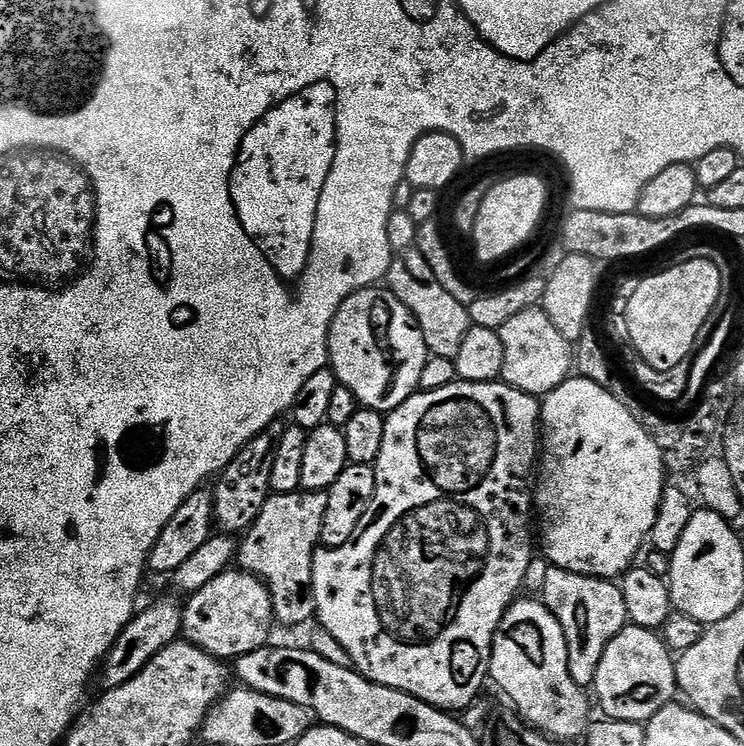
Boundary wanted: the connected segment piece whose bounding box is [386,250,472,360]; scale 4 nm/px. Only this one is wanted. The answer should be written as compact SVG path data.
M409 250L393 255L392 265L388 267L386 287L410 310L410 314L416 320L420 328L422 338L426 342L429 353L442 358L455 360L459 347L462 346L462 338L466 338L469 328L472 327L472 320L468 316L468 305L458 302L434 278L434 270L422 254L415 250Z

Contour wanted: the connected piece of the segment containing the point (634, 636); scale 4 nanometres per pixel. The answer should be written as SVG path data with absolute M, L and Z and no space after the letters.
M626 626L612 639L610 646L606 646L606 650L602 654L602 662L598 662L598 670L592 688L594 689L595 703L596 700L600 703L600 708L604 711L601 713L607 719L644 724L658 710L662 710L677 699L676 660L673 653L669 652L668 647L653 629Z

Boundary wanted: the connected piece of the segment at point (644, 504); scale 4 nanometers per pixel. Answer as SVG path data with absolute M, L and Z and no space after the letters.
M569 378L562 382L549 396L543 397L540 410L540 427L542 429L542 451L538 456L538 479L534 484L534 516L538 521L538 544L544 547L543 559L554 568L561 568L574 574L596 576L600 580L619 578L637 563L636 555L640 547L651 537L654 518L658 518L658 506L662 502L662 494L666 487L664 481L665 453L661 452L654 438L630 414L626 406L605 385L585 380L583 378Z

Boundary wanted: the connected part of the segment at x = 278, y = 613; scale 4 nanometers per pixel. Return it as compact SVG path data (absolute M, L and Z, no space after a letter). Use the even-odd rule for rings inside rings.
M327 491L323 492L282 492L272 494L261 508L261 512L238 544L238 564L243 571L258 577L272 596L272 614L277 625L285 624L288 630L295 630L298 622L313 619L316 614L312 597L312 559L320 544L322 514L326 514Z

